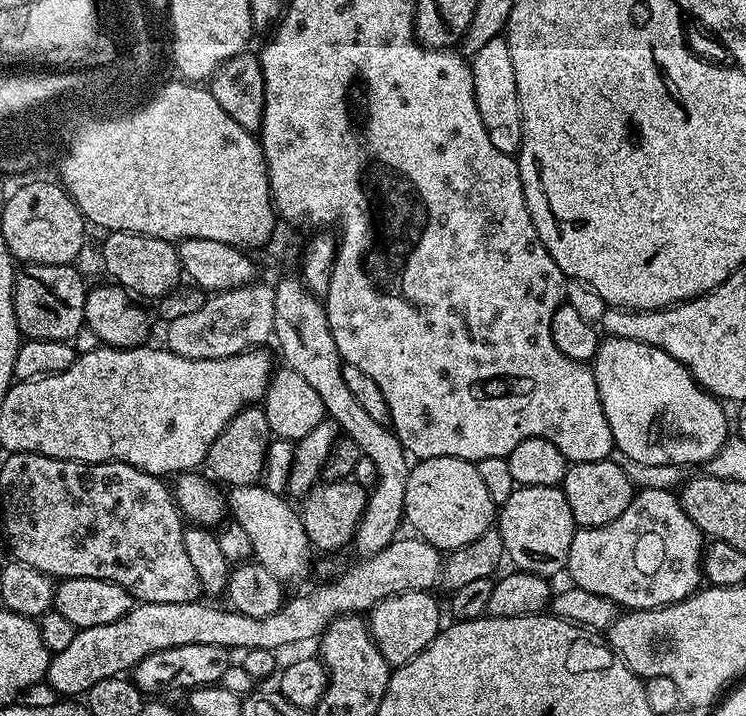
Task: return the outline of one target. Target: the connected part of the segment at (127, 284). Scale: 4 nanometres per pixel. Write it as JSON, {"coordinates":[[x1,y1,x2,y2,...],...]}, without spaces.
{"coordinates":[[108,232,105,237,100,248,105,270,112,275,109,277,115,283,137,297,164,296,182,280,178,248,173,241,143,236,137,232]]}

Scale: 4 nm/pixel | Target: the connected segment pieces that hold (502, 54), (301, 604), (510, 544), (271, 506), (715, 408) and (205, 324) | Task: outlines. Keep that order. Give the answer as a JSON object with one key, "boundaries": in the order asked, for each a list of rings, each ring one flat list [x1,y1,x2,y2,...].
{"boundaries":[[[503,35,491,38,486,46,482,47,470,60,472,78,474,80,474,94,478,102,478,114,482,114,482,122,490,134,490,142,498,146,498,150,509,154,519,153,522,142,522,114,518,102,518,86,514,82,514,62,510,62,510,46]],[[408,534,405,540,392,540,381,552,361,561,361,564,342,573,337,580,312,588,305,596,285,599,274,614,266,614,262,618,250,618,227,607,215,608,212,602,137,603,122,618,118,618,118,622,79,629,74,642,49,659,46,681,56,691,57,697,80,698,88,693,94,682,131,673,136,664,146,658,146,654,168,650,170,646,197,644,222,646,229,650,257,648,276,652,291,644,300,644,303,640,315,641,340,616,367,613,375,608,378,601,403,592,435,589,440,579,442,552,415,535]],[[518,486,506,502,498,508,498,531,504,543,505,557,512,560,511,567,521,572,529,572,535,576,553,578,565,571,570,558,570,542,574,542,577,530,574,514,570,514,570,502,566,502,563,487,557,486]],[[260,482,232,488,226,496,226,508,231,519,240,524,250,538,255,563,266,566,266,570,270,570,270,574,274,574,274,578,281,582,302,579,314,555,312,543,306,538,304,523,300,521,299,511,295,507,292,509,287,502,284,496,266,490]],[[608,336,600,341,594,371,598,394,602,398,602,410,606,414,606,422,610,422,612,443,615,448,622,450,622,454,626,454,626,458,634,458,634,462,650,466,704,466,727,442,730,429,728,416,724,413,725,405,711,392,705,392,686,370,686,366,666,354,666,350,650,346,646,342,634,342,634,338]],[[253,282,207,297,205,304,193,312,184,312,168,324,168,351,182,358,213,360,251,352,273,339,275,287,271,283]]]}

